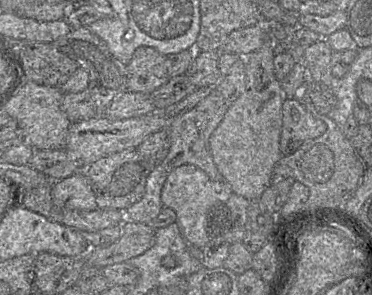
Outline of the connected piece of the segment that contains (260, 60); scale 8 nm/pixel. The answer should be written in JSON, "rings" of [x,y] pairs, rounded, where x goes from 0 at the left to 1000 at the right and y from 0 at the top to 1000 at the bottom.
{"rings":[[[720,122],[707,156],[656,193],[659,302],[621,353],[581,441],[565,464],[565,508],[575,553],[599,610],[624,651],[672,681],[688,681],[731,620],[734,573],[761,529],[753,508],[758,444],[758,373],[766,325],[755,275],[742,264],[737,237],[737,139]]]}

